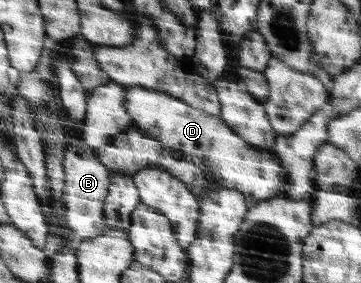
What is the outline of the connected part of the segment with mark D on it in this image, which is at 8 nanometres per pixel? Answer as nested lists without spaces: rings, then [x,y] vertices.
[[[139,86],[126,88],[126,107],[131,115],[133,126],[144,133],[171,146],[177,152],[183,152],[189,160],[201,168],[210,168],[218,175],[223,188],[234,188],[253,202],[269,199],[281,194],[288,188],[286,170],[281,166],[274,147],[255,149],[249,146],[218,115],[207,114],[189,106],[178,98],[157,91],[143,90]]]

